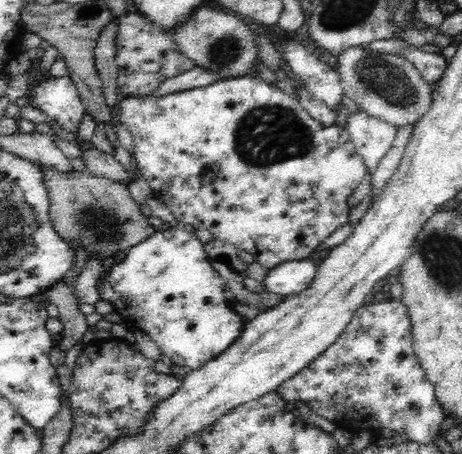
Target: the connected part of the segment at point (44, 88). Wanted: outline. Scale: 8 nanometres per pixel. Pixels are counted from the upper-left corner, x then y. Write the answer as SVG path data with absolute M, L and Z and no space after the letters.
M32 59L32 69L26 71L27 83L30 83L30 105L40 109L42 113L50 116L56 123L62 125L66 131L76 132L84 113L84 104L72 78L44 77L36 83L36 73L40 61Z

